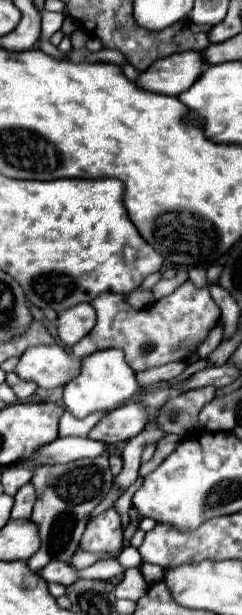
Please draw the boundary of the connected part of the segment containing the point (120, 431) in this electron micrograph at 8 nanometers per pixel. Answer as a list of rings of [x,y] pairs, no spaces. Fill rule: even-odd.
[[[130,402],[122,408],[116,408],[110,414],[106,414],[90,430],[88,436],[92,440],[100,440],[106,444],[114,444],[118,440],[130,440],[132,436],[142,432],[142,428],[146,426],[146,420],[148,420],[146,408],[140,402]]]

